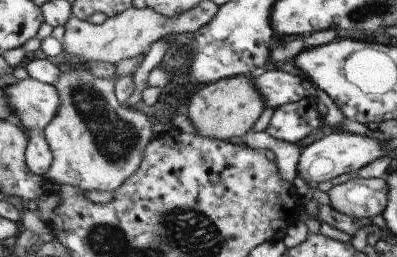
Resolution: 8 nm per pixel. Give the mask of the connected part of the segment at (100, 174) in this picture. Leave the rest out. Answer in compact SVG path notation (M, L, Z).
M148 53L122 60L116 65L114 78L100 78L91 71L88 65L77 65L76 68L69 68L65 65L66 69L58 74L54 86L60 92L62 104L48 128L44 130L45 140L53 155L52 168L44 176L48 186L70 184L76 188L82 188L84 192L106 190L106 192L114 194L140 168L146 148L156 136L152 131L152 122L144 112L139 112L120 103L120 100L116 98L116 92L114 92L114 84L119 78L136 72L136 69L144 64L146 56Z

